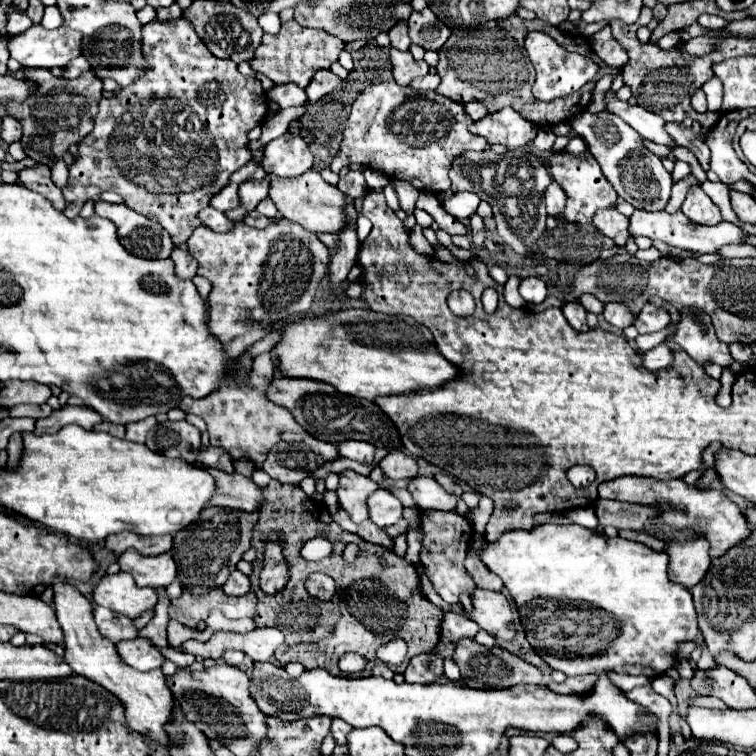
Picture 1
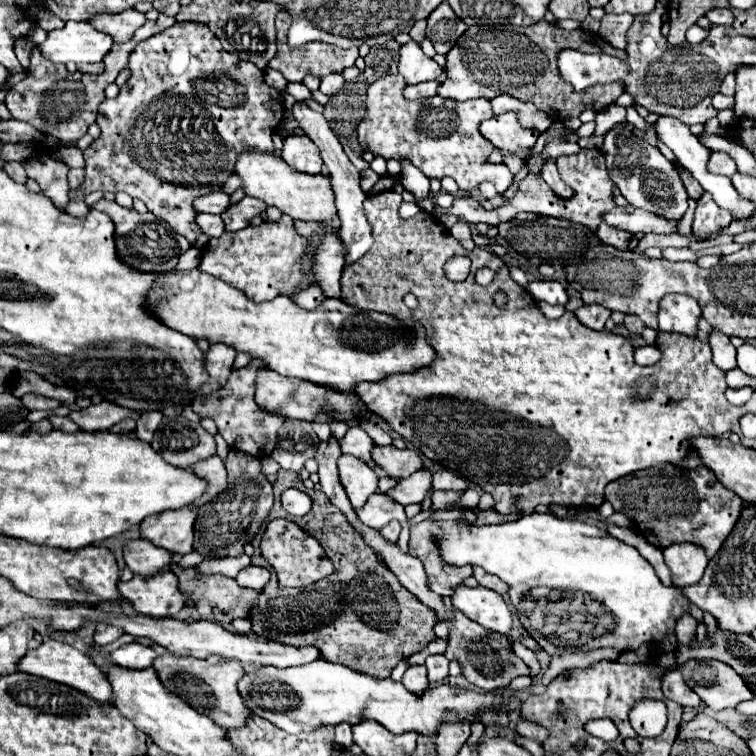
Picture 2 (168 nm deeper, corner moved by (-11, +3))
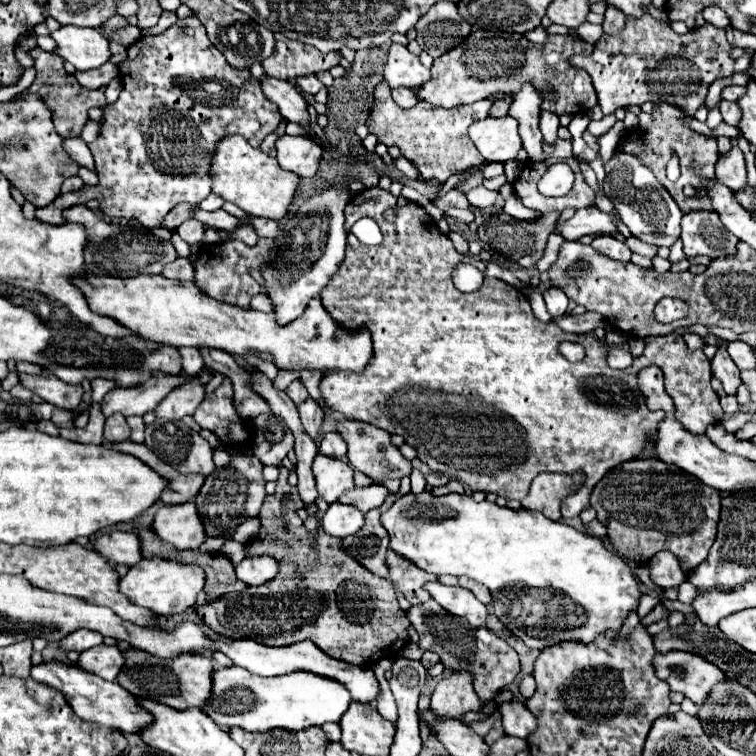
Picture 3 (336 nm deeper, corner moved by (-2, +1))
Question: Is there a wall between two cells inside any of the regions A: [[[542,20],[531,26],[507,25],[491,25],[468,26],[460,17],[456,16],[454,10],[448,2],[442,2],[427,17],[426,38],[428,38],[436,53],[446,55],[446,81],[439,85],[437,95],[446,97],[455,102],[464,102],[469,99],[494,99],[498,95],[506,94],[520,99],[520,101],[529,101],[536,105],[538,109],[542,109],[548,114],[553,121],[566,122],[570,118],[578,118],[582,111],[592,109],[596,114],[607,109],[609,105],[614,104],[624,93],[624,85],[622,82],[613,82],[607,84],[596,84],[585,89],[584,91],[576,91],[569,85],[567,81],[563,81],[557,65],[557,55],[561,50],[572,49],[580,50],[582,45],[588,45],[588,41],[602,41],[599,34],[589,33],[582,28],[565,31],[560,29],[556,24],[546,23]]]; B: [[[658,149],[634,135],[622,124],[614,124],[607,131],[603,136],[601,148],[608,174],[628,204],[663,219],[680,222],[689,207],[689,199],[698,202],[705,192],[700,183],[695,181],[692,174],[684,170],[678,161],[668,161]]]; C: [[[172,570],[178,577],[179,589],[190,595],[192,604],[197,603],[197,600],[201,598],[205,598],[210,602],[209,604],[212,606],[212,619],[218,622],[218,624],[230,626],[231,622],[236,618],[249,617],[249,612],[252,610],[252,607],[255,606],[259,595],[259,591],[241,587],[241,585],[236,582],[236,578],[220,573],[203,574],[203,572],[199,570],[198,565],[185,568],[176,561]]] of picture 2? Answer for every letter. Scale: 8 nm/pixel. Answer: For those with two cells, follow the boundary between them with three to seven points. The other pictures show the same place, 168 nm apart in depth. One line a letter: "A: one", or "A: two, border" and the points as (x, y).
A: two, border (468, 26), (456, 41), (446, 55)
B: two, border (673, 163), (681, 181), (689, 198)
C: one

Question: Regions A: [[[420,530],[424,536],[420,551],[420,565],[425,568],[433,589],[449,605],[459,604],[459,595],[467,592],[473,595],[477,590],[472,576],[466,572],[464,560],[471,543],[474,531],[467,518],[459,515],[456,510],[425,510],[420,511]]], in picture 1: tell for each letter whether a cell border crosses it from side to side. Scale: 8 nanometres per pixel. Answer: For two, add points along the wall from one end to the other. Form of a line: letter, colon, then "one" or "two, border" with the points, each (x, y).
A: one

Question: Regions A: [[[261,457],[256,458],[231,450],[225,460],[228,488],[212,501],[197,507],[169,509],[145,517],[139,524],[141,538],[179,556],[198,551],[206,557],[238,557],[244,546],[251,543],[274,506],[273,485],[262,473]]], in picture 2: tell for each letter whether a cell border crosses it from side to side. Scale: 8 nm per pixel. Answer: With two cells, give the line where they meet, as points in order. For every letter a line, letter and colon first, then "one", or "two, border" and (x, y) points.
A: two, border (196, 509), (196, 518), (193, 525), (193, 549)

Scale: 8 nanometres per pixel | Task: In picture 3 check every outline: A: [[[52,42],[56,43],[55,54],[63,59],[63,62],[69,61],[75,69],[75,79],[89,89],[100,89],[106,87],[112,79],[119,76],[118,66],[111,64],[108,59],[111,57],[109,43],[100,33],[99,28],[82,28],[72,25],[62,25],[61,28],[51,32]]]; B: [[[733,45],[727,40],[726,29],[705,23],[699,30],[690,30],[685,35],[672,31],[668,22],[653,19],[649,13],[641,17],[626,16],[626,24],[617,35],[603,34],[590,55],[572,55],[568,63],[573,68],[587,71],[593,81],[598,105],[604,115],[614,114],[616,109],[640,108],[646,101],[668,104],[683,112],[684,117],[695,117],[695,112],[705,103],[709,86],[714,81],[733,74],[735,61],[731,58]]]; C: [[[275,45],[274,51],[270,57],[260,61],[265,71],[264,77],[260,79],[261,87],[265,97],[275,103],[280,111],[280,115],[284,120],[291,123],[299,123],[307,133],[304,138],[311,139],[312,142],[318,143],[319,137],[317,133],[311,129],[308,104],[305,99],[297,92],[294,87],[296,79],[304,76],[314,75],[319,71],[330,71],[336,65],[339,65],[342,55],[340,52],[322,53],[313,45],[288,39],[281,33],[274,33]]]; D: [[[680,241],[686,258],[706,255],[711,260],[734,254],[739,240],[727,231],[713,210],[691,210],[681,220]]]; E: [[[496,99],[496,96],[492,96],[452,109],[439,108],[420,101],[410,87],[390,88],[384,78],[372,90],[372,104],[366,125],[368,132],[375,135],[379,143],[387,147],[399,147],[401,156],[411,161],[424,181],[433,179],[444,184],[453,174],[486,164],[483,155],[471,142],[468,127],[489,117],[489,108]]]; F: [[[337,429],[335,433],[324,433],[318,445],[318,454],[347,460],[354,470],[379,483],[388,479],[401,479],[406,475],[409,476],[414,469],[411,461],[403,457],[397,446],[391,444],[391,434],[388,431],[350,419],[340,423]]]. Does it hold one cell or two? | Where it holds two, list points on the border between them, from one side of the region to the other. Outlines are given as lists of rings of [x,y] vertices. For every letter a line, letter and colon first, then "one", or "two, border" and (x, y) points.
A: two, border (107, 59), (95, 68), (78, 70)
B: one
C: two, border (266, 75), (289, 80), (293, 83)
D: one
E: two, border (392, 88), (390, 91), (391, 98), (400, 108), (410, 108), (419, 100)
F: two, border (337, 430), (346, 443), (346, 459)

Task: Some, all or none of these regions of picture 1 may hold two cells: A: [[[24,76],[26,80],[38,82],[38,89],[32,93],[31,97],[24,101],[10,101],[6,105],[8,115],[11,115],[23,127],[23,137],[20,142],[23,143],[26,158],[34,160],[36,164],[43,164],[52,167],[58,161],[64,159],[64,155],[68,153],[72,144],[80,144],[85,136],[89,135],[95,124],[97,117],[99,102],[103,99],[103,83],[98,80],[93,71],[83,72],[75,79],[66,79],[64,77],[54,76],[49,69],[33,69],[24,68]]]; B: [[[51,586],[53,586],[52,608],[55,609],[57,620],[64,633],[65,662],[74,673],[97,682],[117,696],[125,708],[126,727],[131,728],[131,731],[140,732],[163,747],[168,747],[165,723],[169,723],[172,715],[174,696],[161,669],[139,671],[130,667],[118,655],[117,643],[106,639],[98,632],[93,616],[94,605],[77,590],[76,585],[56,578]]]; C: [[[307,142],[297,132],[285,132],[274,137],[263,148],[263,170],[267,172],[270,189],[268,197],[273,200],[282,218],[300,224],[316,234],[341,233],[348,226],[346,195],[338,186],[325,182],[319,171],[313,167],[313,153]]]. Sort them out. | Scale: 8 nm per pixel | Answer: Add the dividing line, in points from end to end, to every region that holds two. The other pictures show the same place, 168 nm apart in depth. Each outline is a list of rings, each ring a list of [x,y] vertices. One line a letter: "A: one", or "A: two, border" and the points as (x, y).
A: one
B: one
C: two, border (312, 168), (295, 177), (282, 178), (272, 174), (268, 175)

